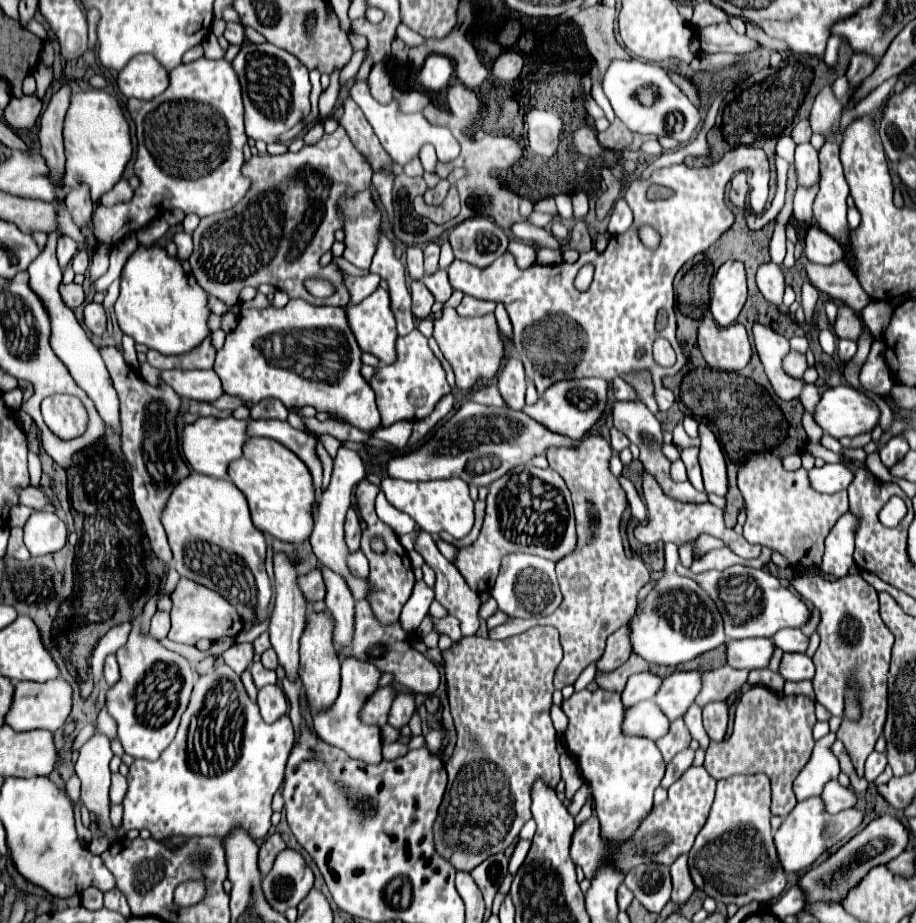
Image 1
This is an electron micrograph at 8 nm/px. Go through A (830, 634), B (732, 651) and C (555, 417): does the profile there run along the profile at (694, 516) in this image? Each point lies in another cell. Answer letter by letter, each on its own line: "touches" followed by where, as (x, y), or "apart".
A: touches (750, 542)
B: apart
C: apart

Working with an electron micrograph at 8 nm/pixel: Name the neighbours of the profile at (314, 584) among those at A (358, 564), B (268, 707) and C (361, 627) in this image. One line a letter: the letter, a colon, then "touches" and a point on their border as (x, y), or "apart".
A: apart
B: apart
C: apart

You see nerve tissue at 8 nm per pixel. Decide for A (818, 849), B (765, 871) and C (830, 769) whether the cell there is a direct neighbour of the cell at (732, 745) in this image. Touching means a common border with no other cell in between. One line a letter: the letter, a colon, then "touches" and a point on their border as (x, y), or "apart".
A: touches (791, 811)
B: touches (752, 774)
C: touches (799, 772)

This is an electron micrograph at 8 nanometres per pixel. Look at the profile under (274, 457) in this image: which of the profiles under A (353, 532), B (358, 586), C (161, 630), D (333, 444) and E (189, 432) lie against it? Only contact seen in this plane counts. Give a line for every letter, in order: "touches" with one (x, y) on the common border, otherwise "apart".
A: apart
B: touches (312, 528)
C: apart
D: apart
E: touches (236, 458)

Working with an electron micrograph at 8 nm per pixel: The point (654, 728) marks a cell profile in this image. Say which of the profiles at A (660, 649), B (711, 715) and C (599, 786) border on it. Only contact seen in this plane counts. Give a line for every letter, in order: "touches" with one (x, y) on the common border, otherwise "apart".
A: apart
B: apart
C: touches (633, 735)

